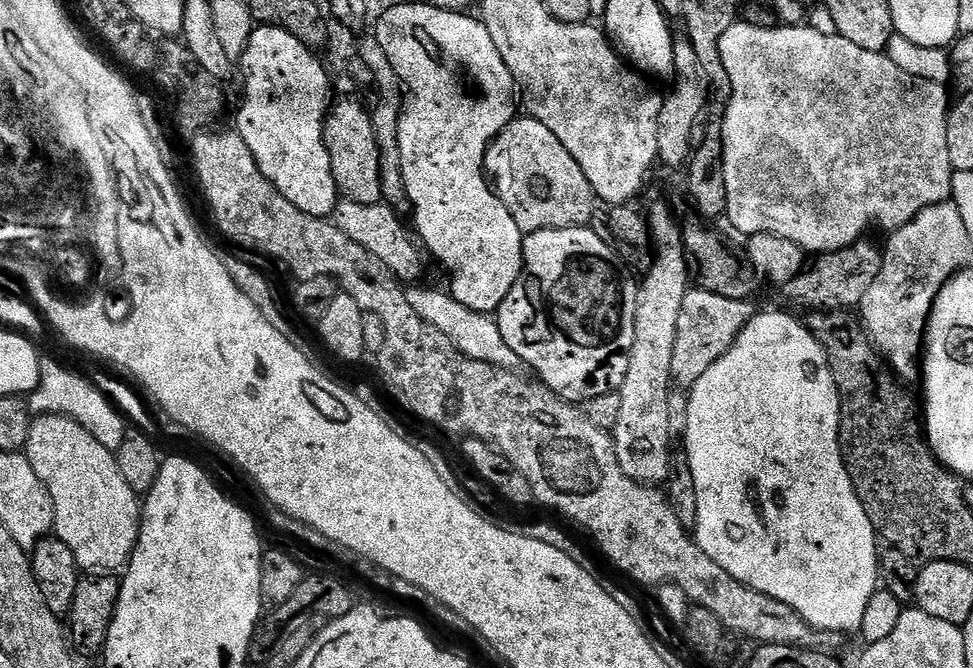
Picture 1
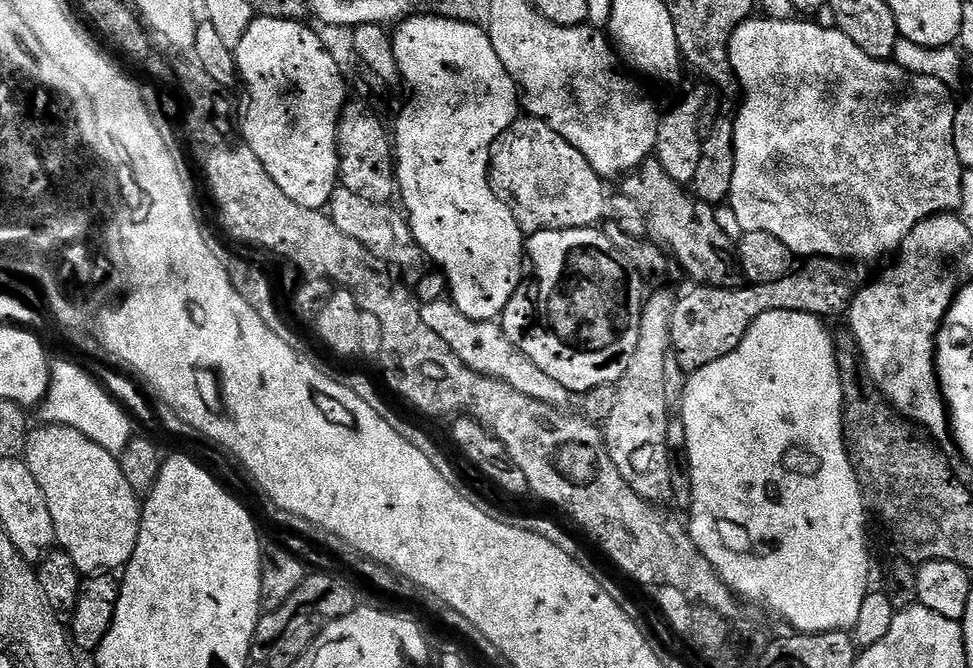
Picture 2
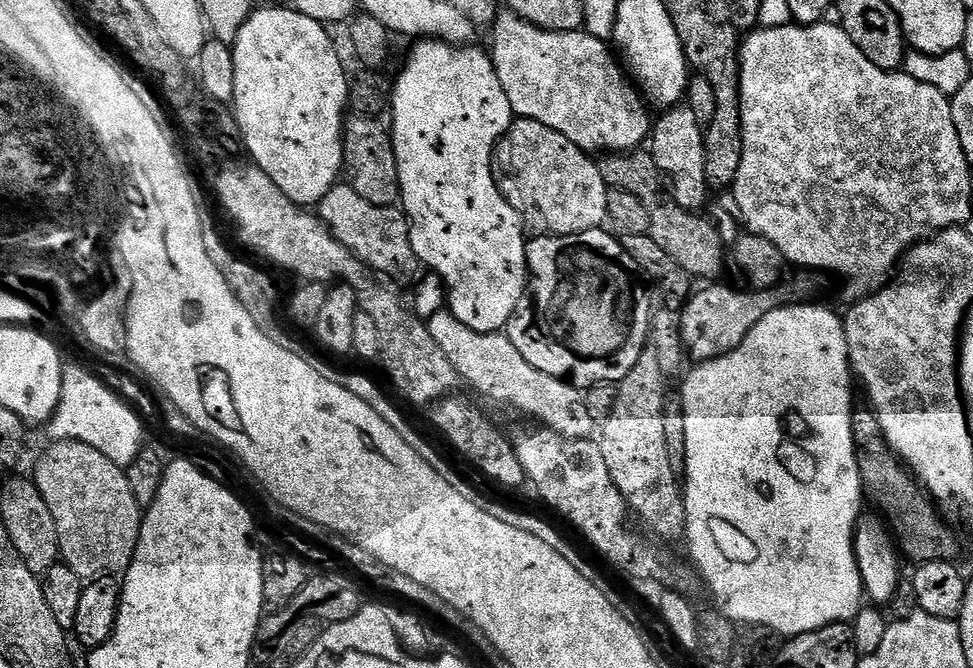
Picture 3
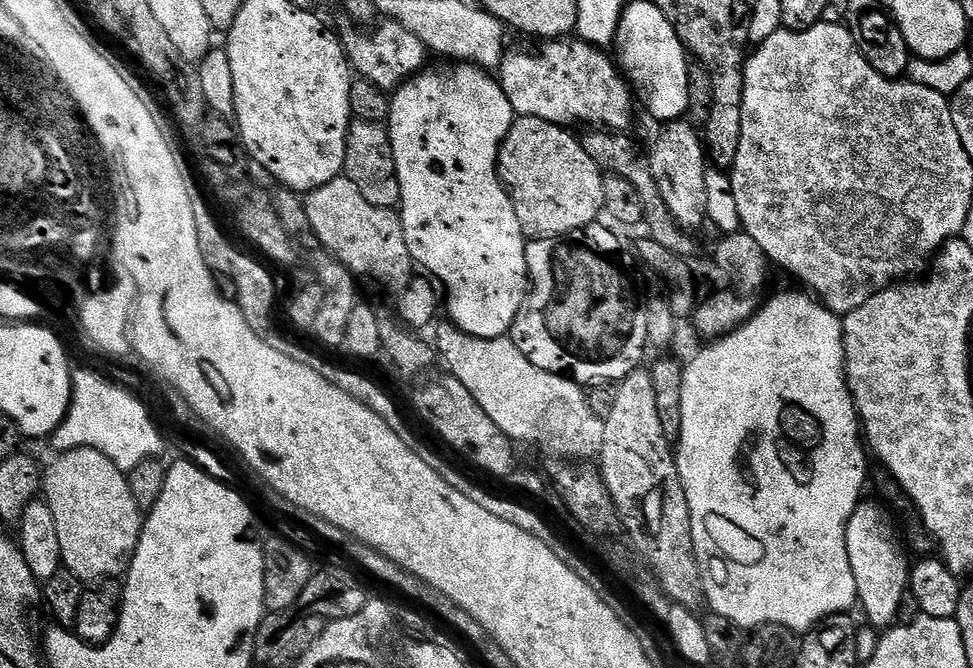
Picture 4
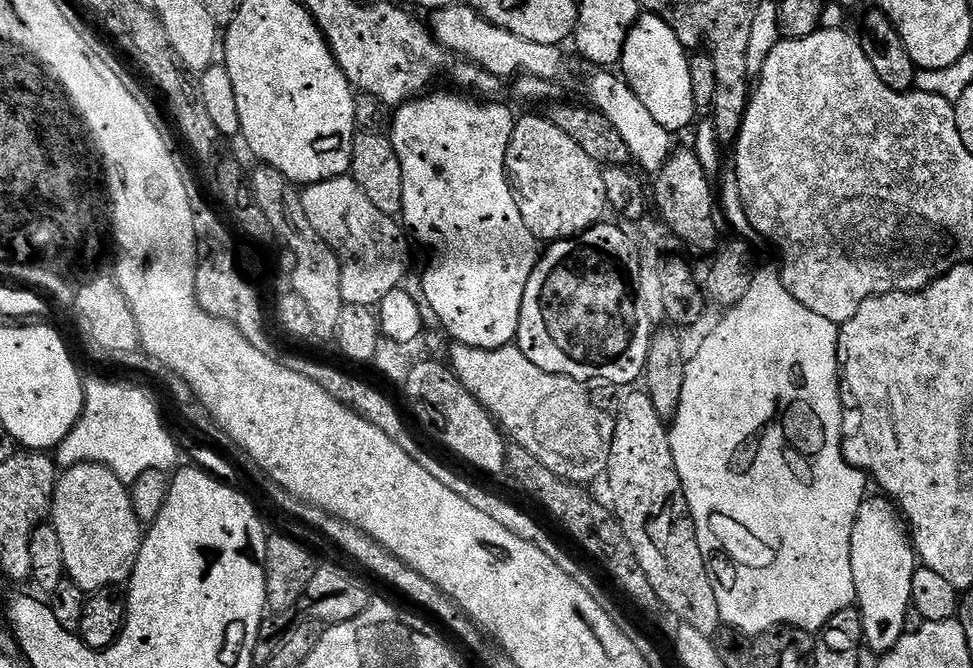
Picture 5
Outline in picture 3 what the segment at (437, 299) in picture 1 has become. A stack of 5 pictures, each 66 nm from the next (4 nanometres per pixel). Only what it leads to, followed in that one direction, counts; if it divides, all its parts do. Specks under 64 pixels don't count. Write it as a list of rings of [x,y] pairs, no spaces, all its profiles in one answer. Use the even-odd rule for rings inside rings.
[[[451,310],[427,317],[426,323],[430,338],[442,346],[442,354],[450,358],[450,364],[465,385],[468,383],[474,391],[481,392],[486,399],[496,404],[505,404],[524,416],[533,416],[537,425],[571,440],[586,440],[593,435],[594,422],[590,418],[590,410],[586,410],[584,392],[566,380],[542,374],[542,370],[534,370],[534,366],[530,366],[530,362],[518,354],[514,342],[510,342],[507,335],[470,330],[470,326],[454,318]]]

